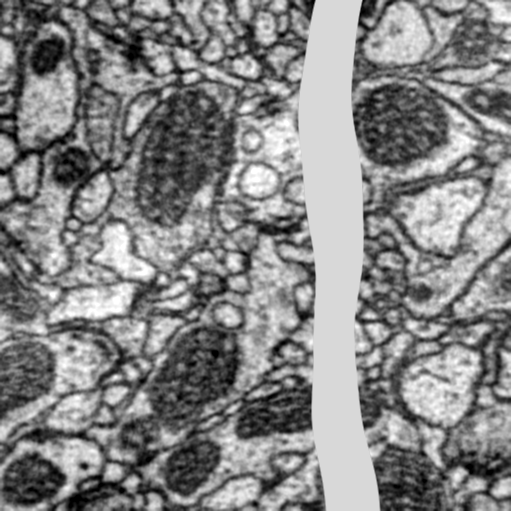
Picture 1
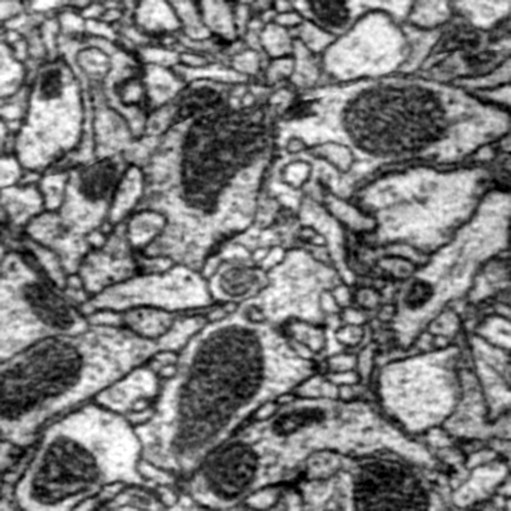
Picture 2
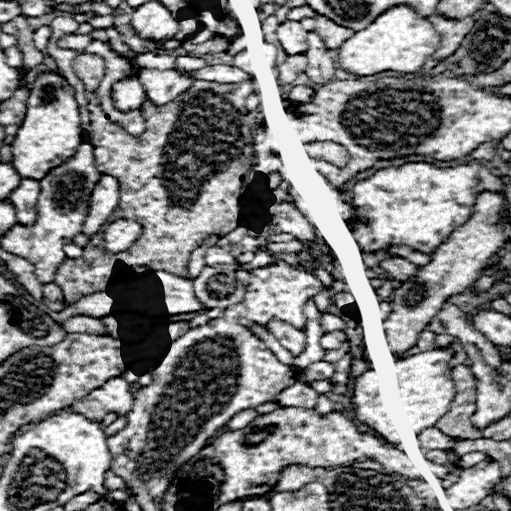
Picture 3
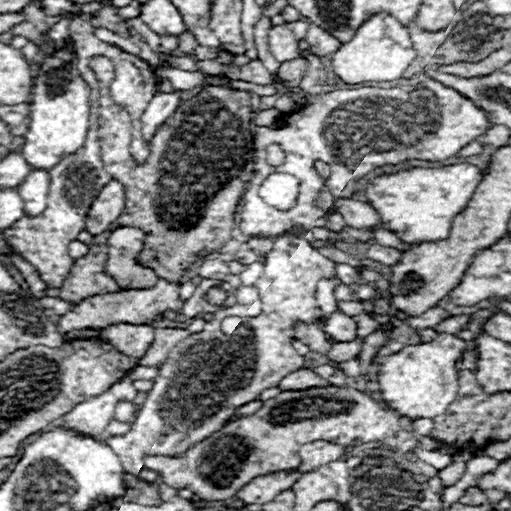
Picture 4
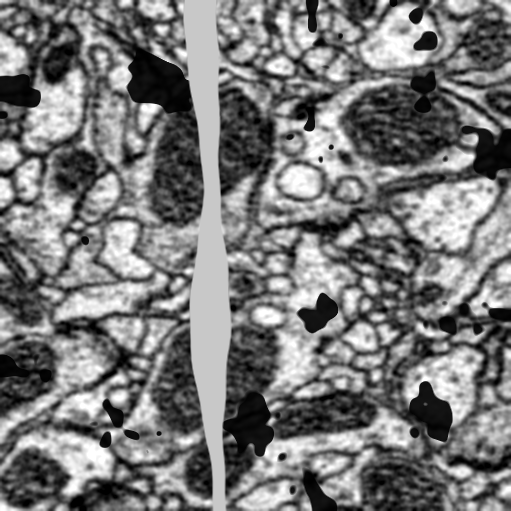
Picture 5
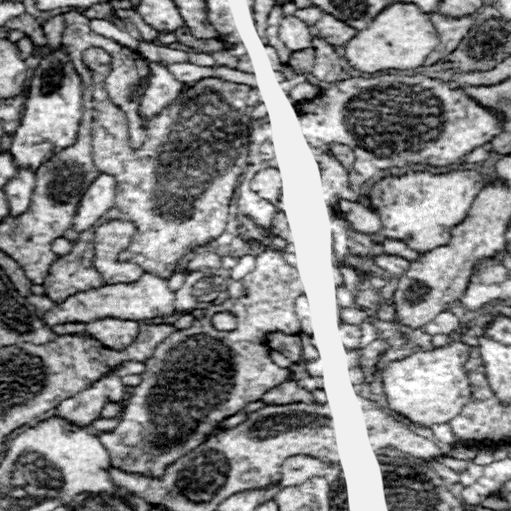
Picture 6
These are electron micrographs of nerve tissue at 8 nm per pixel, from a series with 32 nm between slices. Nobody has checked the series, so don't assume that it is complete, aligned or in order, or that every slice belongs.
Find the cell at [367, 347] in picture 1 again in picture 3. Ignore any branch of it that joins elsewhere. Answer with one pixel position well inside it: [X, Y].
[333, 341]

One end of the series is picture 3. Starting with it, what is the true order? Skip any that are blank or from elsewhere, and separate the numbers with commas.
3, 2, 6, 4, 5, 1

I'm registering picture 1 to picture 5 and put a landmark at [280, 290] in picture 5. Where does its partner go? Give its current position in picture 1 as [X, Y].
[239, 290]

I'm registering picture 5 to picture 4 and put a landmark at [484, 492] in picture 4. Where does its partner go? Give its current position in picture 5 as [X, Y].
[505, 502]

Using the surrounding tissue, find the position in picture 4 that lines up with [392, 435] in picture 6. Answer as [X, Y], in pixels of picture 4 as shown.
[381, 430]

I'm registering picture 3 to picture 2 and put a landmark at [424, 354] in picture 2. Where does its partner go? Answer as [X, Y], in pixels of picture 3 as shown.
[421, 352]

